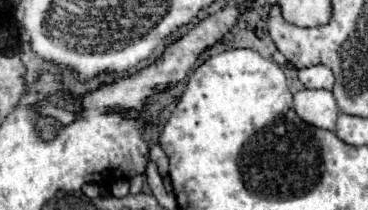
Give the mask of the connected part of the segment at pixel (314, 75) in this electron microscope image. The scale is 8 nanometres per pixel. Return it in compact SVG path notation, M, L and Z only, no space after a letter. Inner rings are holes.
M314 65L314 67L298 71L298 79L304 83L306 89L326 89L326 91L332 91L332 87L334 87L334 75L324 65Z

